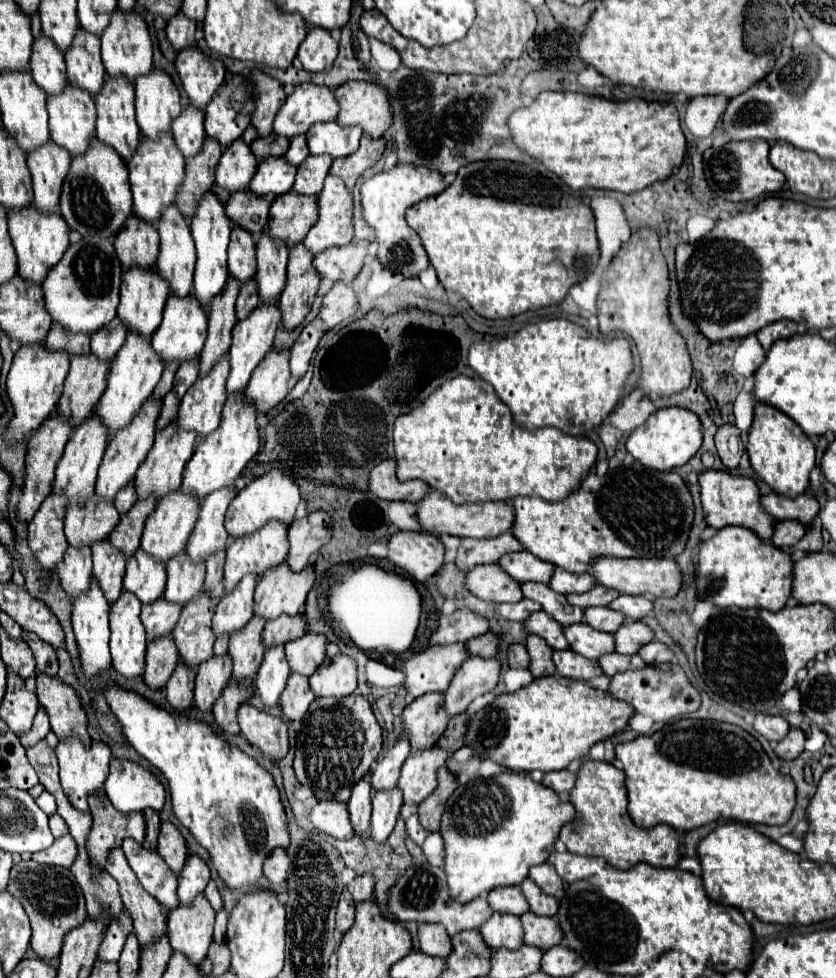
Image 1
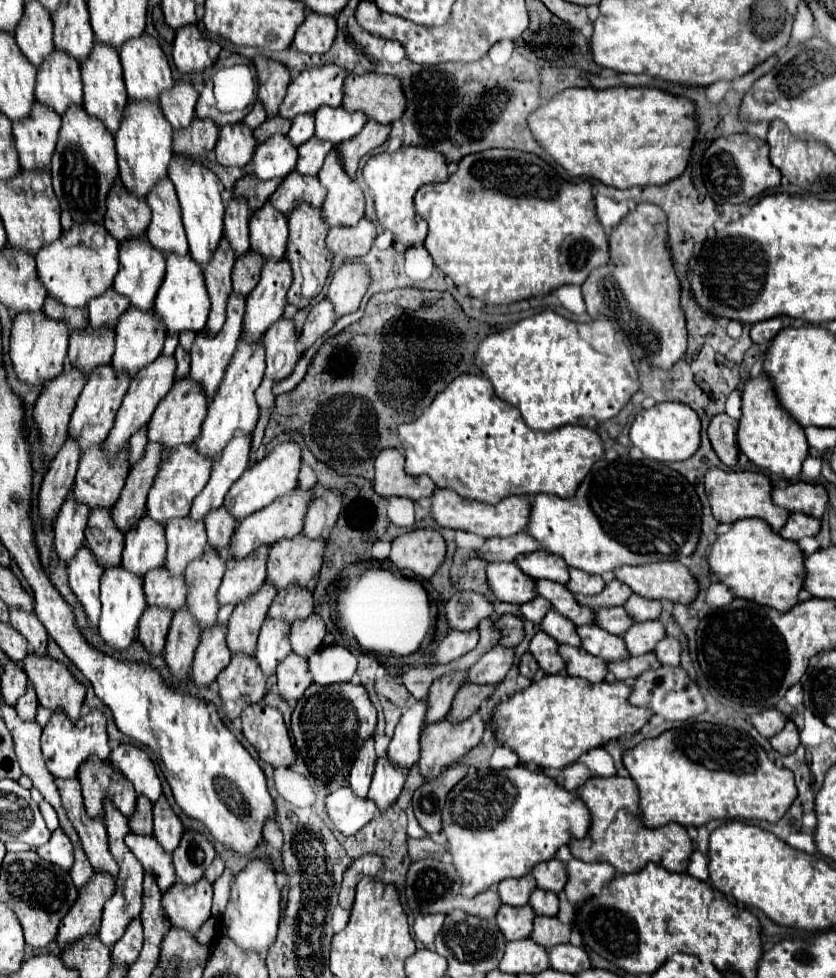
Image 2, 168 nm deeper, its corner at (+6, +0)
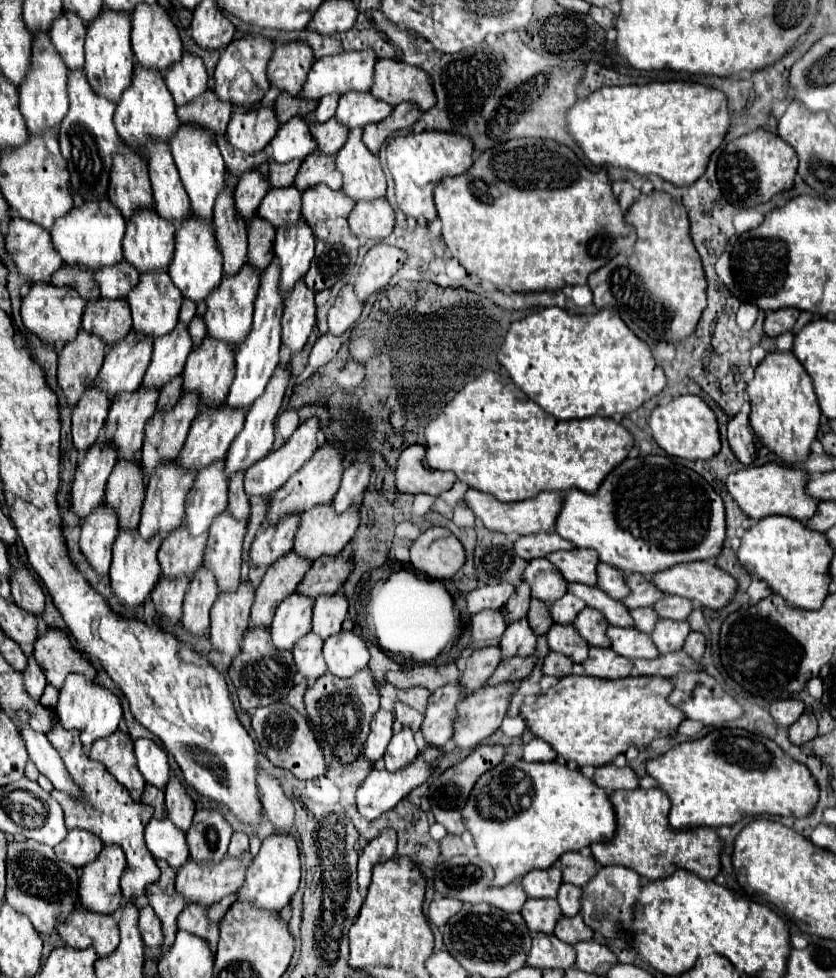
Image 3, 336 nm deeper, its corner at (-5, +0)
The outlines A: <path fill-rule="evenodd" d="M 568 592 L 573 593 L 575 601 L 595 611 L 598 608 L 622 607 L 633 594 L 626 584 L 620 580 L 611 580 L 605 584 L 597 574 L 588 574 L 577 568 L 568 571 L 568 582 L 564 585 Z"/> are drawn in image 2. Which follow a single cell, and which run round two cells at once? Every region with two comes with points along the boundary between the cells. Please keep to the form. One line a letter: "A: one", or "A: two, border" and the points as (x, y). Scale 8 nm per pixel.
A: two, border (605, 584), (601, 591), (593, 594), (576, 593), (574, 595)

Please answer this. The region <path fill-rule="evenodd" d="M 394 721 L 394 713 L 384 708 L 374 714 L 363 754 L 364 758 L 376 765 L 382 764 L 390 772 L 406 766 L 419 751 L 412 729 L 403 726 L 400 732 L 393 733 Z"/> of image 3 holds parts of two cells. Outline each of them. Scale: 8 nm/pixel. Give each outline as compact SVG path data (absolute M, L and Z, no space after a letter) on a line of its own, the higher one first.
M380 708L370 722L370 732L365 742L364 758L373 761L374 764L382 764L386 748L393 736L393 724L395 715L384 708Z
M403 726L401 729L400 732L393 733L382 759L382 766L390 772L406 766L414 760L419 751L412 729L408 726Z

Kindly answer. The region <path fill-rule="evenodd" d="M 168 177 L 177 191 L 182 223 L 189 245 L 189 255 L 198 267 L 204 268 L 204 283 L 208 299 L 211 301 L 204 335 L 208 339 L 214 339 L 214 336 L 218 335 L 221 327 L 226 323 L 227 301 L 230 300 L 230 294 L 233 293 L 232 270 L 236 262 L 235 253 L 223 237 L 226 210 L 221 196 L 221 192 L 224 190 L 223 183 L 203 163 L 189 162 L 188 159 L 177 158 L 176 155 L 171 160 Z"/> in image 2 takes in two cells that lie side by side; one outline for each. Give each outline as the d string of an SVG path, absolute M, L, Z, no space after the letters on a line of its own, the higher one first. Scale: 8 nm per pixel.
M173 156L168 177L175 185L180 203L182 223L185 229L189 255L198 267L206 268L214 259L215 251L221 243L224 229L224 214L226 206L223 204L221 192L223 183L217 175L207 169L203 163L189 162L186 158Z
M222 239L214 259L209 266L203 270L205 277L204 283L210 299L210 311L207 319L207 325L204 328L204 335L208 339L214 339L218 335L227 318L227 301L230 300L232 288L232 270L236 262L235 253L226 239Z

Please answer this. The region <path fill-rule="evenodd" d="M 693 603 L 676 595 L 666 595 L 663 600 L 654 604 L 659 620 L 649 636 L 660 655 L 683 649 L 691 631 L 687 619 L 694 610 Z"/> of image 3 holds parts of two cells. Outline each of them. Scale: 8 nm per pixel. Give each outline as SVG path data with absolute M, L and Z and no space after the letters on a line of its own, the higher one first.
M666 595L663 600L659 600L653 607L659 619L687 621L688 616L694 610L693 603L691 600L676 595Z
M659 619L649 636L662 655L682 650L690 631L687 621Z

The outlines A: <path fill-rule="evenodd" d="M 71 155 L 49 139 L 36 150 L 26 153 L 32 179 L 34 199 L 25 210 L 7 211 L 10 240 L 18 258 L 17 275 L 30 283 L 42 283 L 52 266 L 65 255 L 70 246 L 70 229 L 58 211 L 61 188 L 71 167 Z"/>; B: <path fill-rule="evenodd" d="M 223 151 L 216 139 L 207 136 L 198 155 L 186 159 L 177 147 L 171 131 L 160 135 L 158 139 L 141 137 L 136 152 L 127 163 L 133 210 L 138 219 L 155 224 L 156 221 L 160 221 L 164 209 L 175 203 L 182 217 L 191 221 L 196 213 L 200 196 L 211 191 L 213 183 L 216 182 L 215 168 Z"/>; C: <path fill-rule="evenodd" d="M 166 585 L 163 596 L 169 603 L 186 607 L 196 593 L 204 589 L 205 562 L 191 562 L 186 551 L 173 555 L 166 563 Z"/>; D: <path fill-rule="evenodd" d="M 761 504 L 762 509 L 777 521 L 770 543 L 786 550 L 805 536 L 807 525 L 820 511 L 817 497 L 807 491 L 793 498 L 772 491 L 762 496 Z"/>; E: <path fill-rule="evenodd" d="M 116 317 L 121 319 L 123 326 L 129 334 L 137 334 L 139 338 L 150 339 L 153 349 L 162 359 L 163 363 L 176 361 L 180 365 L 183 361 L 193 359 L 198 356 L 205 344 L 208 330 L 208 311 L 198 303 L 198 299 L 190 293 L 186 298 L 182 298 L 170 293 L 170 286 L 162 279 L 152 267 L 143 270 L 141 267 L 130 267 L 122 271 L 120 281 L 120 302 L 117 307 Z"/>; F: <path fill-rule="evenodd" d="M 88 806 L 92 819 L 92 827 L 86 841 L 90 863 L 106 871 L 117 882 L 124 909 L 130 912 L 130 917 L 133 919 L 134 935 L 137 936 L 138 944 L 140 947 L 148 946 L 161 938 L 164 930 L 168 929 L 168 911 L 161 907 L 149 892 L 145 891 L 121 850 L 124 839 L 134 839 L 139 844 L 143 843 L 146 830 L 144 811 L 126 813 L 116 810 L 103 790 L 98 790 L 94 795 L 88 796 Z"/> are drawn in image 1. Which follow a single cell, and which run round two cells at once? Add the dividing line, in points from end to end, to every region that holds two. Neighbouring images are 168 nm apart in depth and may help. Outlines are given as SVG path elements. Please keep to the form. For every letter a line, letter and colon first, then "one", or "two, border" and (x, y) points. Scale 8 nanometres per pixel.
A: two, border (32, 202), (39, 210), (47, 213), (56, 210)
B: two, border (186, 159), (184, 161), (183, 180), (175, 194), (175, 202)
C: one
D: two, border (777, 522), (783, 519), (793, 519), (806, 526)
E: two, border (169, 292), (164, 301), (161, 321), (150, 336), (150, 339)
F: two, border (120, 847), (112, 849), (107, 854), (107, 860), (102, 868)

